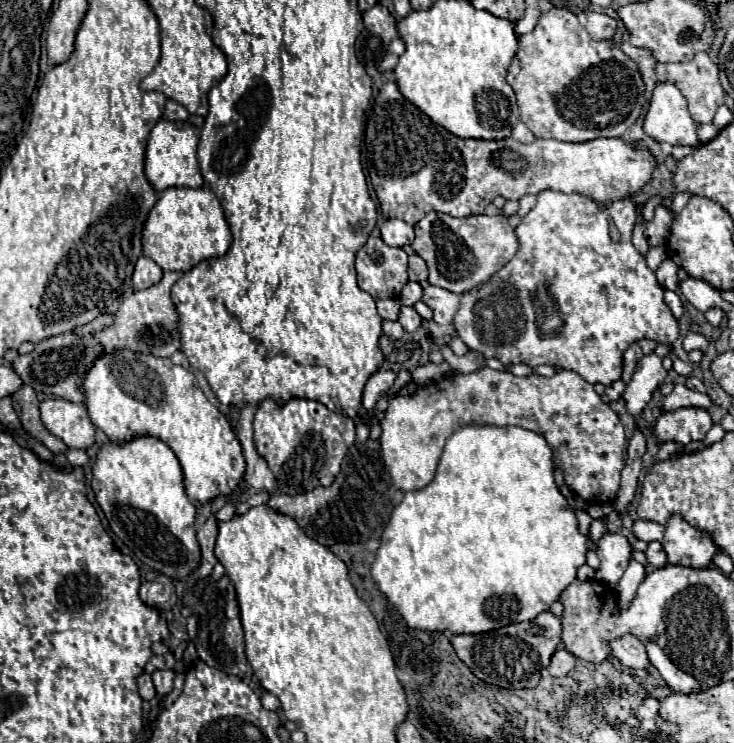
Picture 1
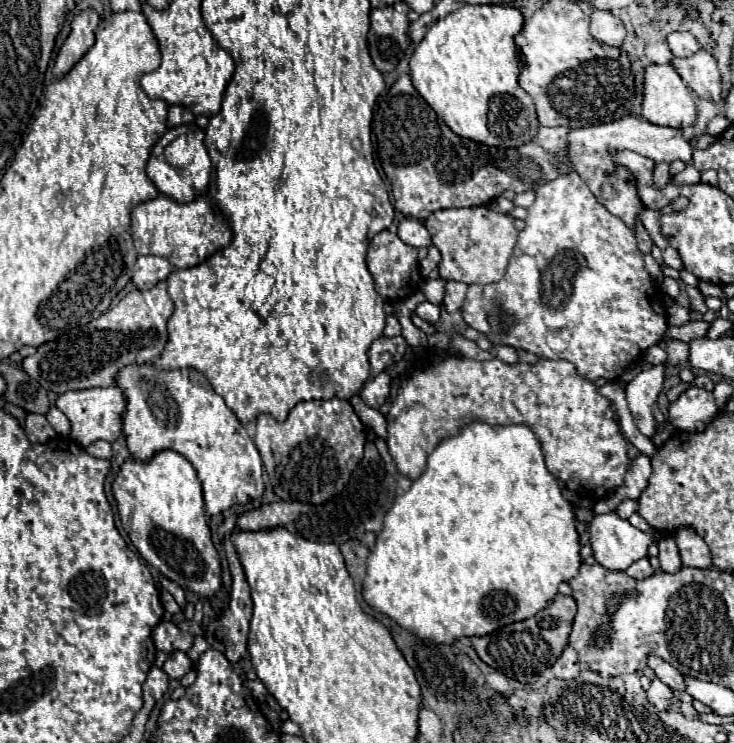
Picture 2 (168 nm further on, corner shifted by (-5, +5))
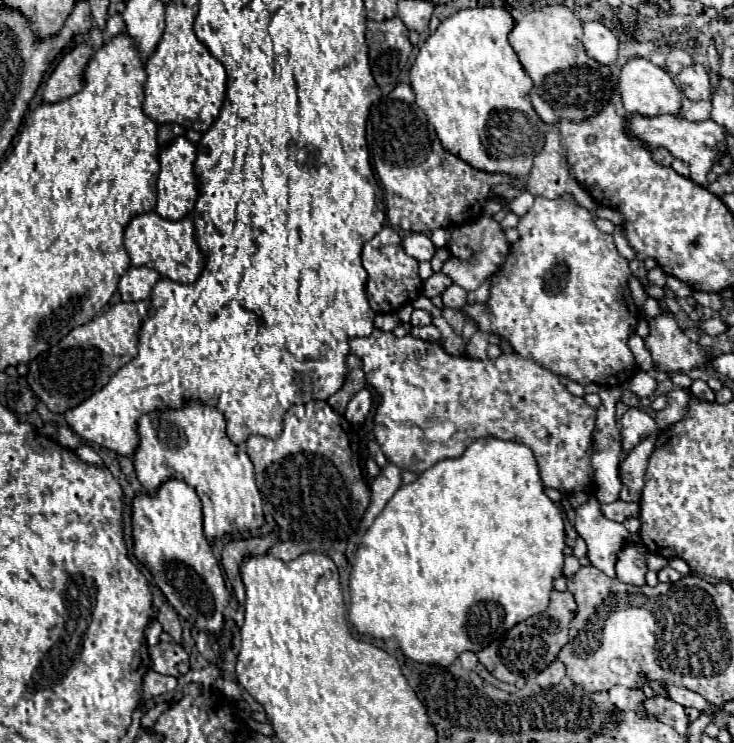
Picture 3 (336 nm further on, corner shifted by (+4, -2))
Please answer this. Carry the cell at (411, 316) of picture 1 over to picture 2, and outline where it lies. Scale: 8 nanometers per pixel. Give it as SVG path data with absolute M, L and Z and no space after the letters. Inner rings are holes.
M421 303L421 305L417 305L417 309L415 309L415 313L423 319L423 321L429 321L429 323L435 323L437 319L439 319L439 307L437 305L431 305L431 303Z

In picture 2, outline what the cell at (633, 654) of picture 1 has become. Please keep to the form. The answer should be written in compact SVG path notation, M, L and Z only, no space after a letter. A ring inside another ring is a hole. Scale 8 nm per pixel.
M655 655L647 657L647 665L655 671L655 675L665 685L669 685L671 689L677 689L677 691L685 691L685 685L681 683L681 673L673 665L669 665L667 661L663 661L661 657L655 657Z

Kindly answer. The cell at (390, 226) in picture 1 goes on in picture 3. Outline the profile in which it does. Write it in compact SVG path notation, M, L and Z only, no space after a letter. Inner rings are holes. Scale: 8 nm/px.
M416 232L414 234L406 234L402 244L404 244L406 254L416 258L418 262L430 260L434 256L434 252L436 252L436 246L432 244L432 240L426 234L416 234Z

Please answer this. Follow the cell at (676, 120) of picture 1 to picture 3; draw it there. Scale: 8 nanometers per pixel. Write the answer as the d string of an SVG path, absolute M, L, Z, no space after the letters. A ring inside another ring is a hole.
M634 56L630 58L620 72L618 78L620 98L624 102L624 108L628 114L644 114L644 116L656 116L656 114L678 114L682 106L682 92L676 88L668 72L656 64L652 64L646 58Z

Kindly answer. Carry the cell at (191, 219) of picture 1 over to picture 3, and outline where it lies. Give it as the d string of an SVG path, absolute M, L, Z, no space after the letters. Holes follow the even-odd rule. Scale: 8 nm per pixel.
M156 212L138 214L124 230L124 248L130 256L132 266L148 266L156 270L160 276L180 284L192 284L204 268L204 254L196 244L194 222L190 216L172 222L160 218Z

